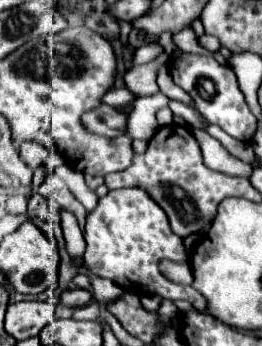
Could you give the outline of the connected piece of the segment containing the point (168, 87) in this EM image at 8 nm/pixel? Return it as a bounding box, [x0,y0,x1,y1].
[158,65,192,105]

